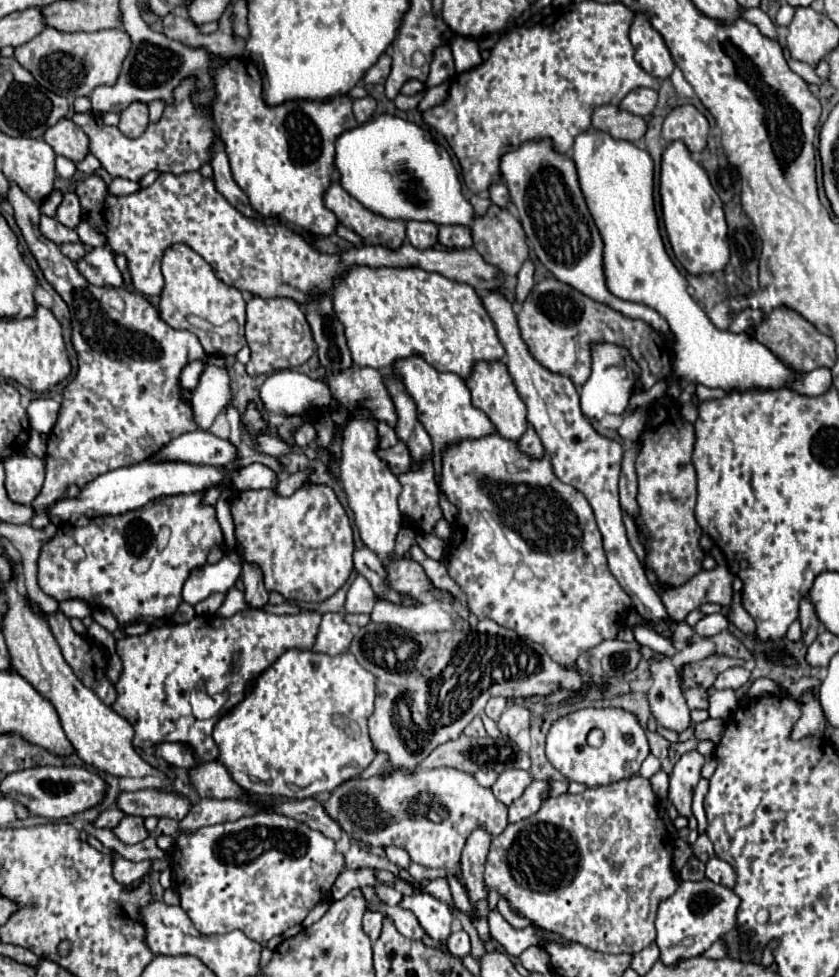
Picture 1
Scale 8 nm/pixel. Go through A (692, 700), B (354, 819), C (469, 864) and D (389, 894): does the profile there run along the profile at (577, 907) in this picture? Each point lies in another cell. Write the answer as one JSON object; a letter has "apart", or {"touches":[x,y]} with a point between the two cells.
{"A":"apart","B":{"touches":[502,831]},"C":{"touches":[484,865]},"D":"apart"}

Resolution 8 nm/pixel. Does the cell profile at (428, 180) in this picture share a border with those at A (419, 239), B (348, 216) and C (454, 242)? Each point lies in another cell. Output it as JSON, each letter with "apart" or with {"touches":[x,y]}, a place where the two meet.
{"A":{"touches":[423,221]},"B":{"touches":[364,205]},"C":{"touches":[454,224]}}

